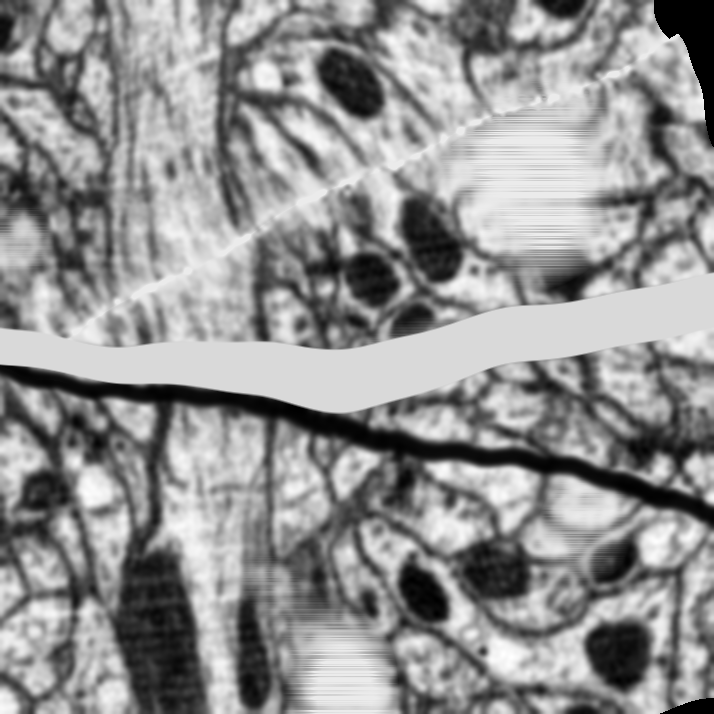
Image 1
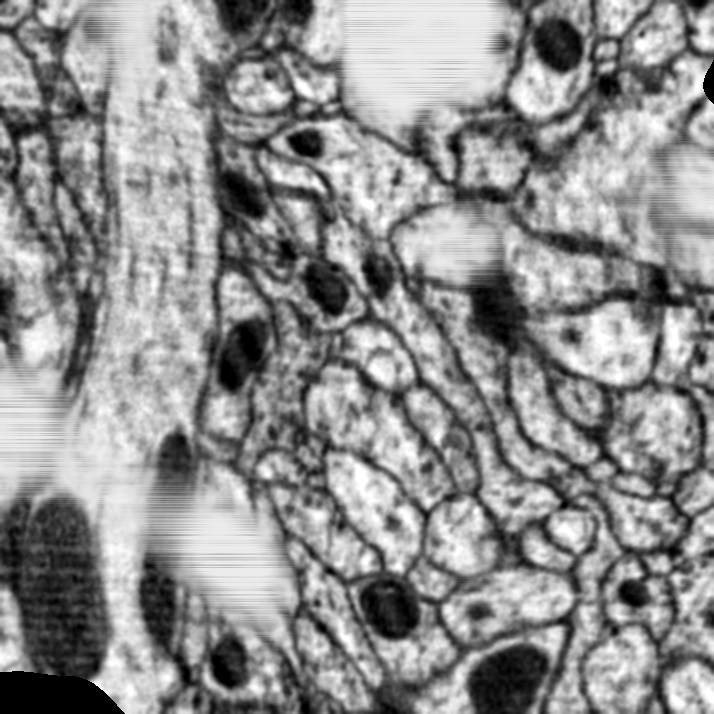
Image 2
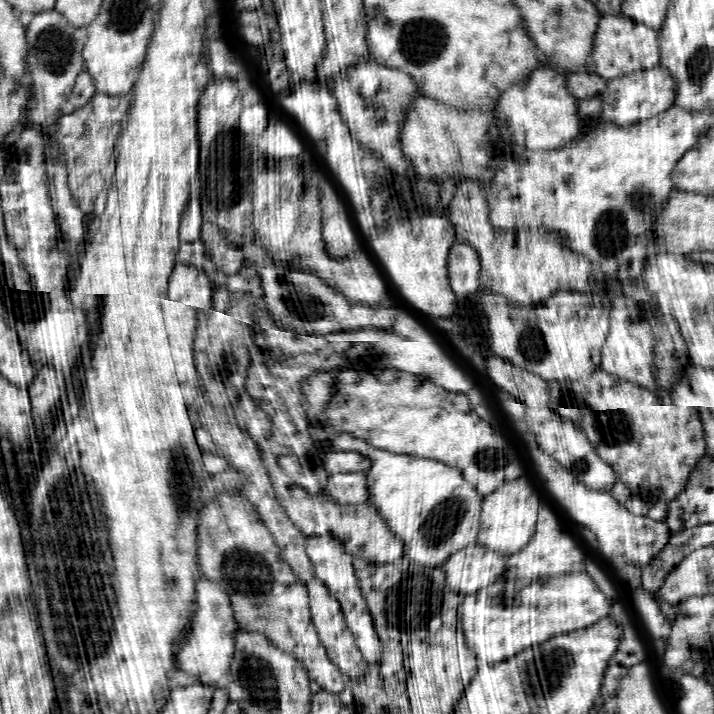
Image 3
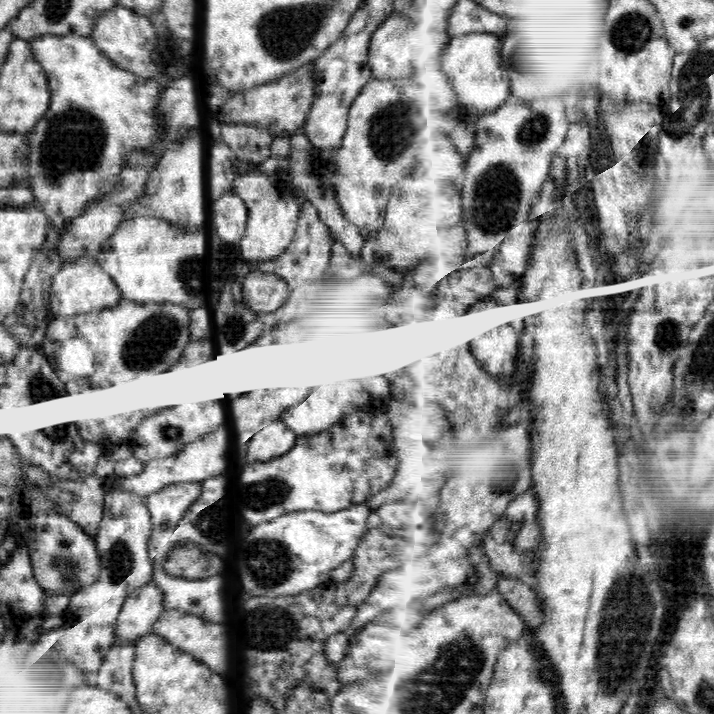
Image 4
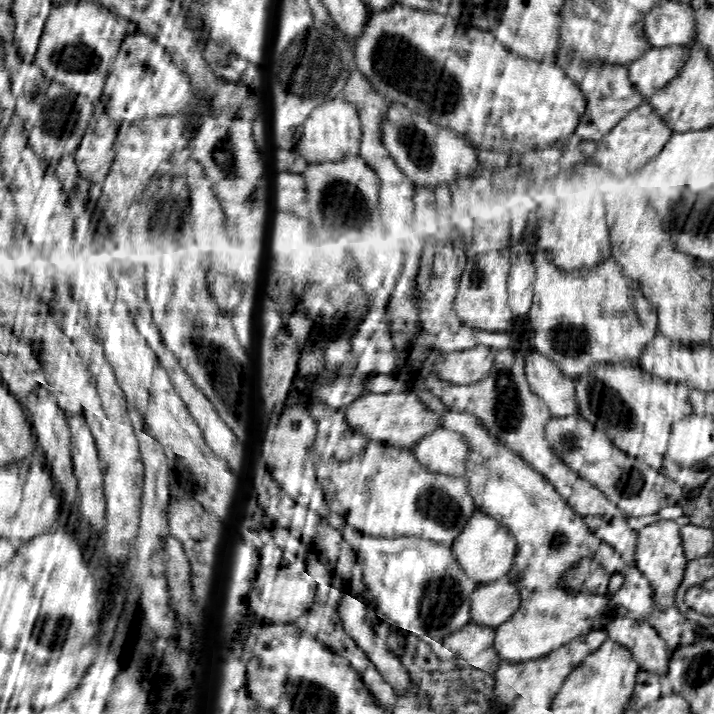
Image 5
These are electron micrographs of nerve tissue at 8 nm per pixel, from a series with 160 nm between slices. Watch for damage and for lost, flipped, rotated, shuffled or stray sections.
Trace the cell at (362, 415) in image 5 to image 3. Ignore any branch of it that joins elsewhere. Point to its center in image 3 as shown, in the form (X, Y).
(429, 355)

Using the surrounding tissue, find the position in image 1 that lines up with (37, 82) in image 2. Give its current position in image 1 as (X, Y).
(46, 114)

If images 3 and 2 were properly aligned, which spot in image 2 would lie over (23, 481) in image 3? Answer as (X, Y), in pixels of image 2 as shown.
(9, 509)

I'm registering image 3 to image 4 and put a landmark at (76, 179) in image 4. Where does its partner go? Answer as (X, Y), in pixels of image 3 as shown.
(635, 241)

